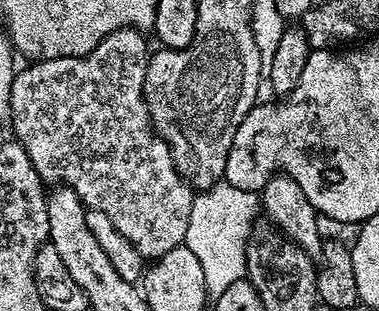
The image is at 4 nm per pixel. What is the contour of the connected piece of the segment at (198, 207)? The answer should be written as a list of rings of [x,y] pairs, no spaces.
[[[223,181],[217,183],[215,187],[211,187],[209,191],[199,192],[193,198],[190,225],[186,225],[184,243],[190,249],[190,253],[194,253],[194,257],[198,257],[198,262],[201,263],[204,270],[204,280],[209,285],[216,283],[227,285],[236,283],[242,278],[241,272],[248,265],[246,261],[248,238],[261,207],[257,192],[234,189],[234,185]]]

